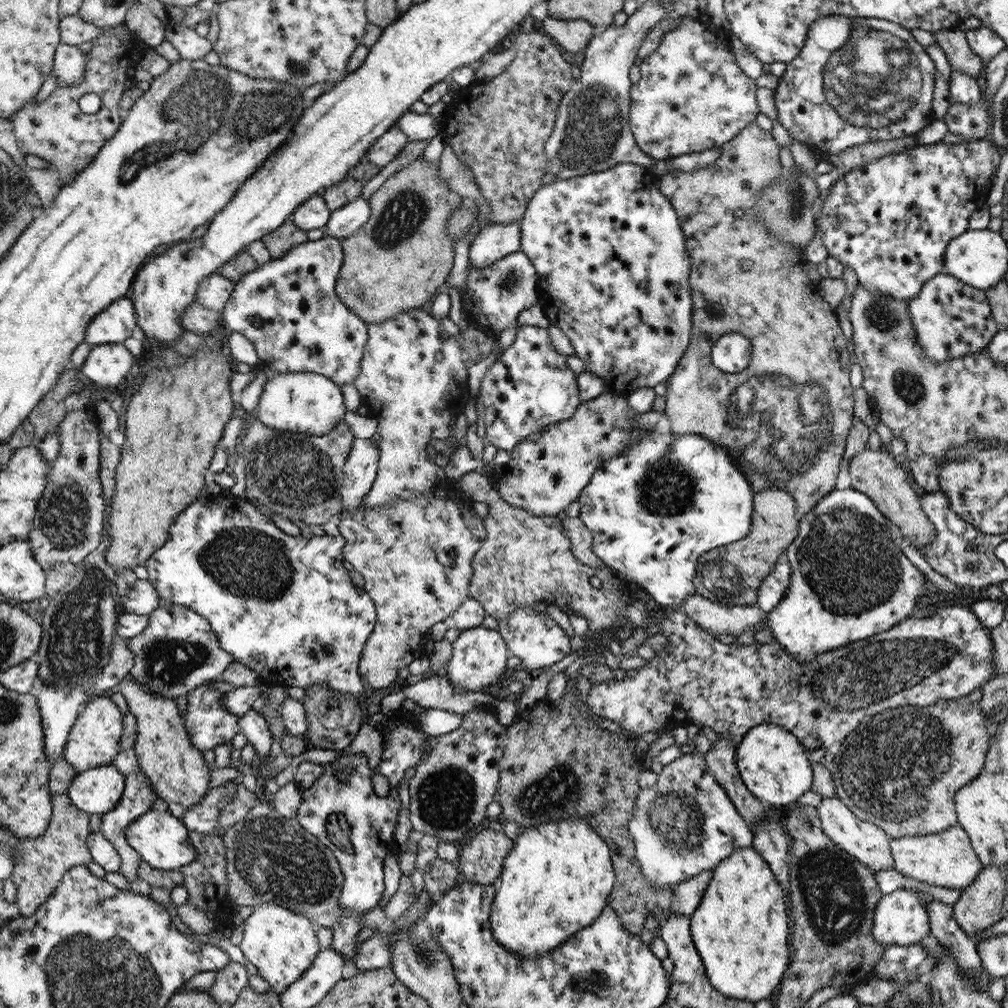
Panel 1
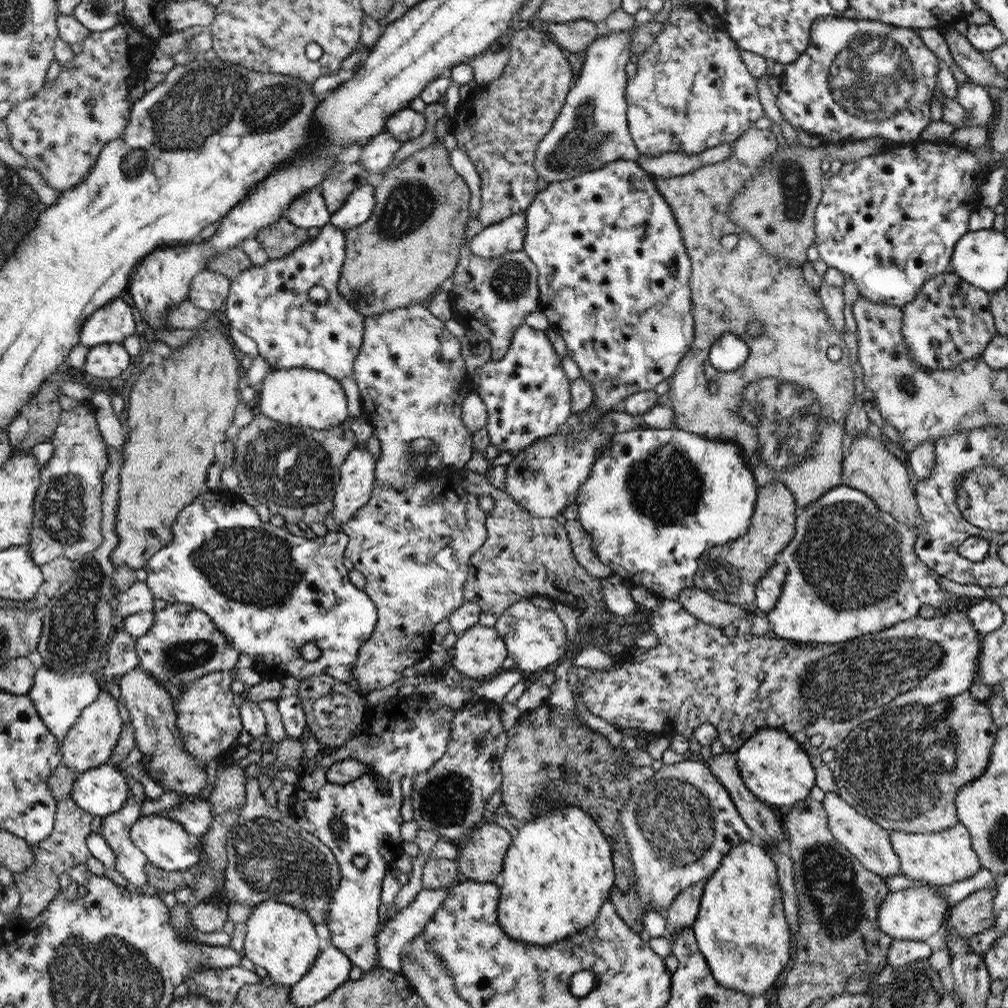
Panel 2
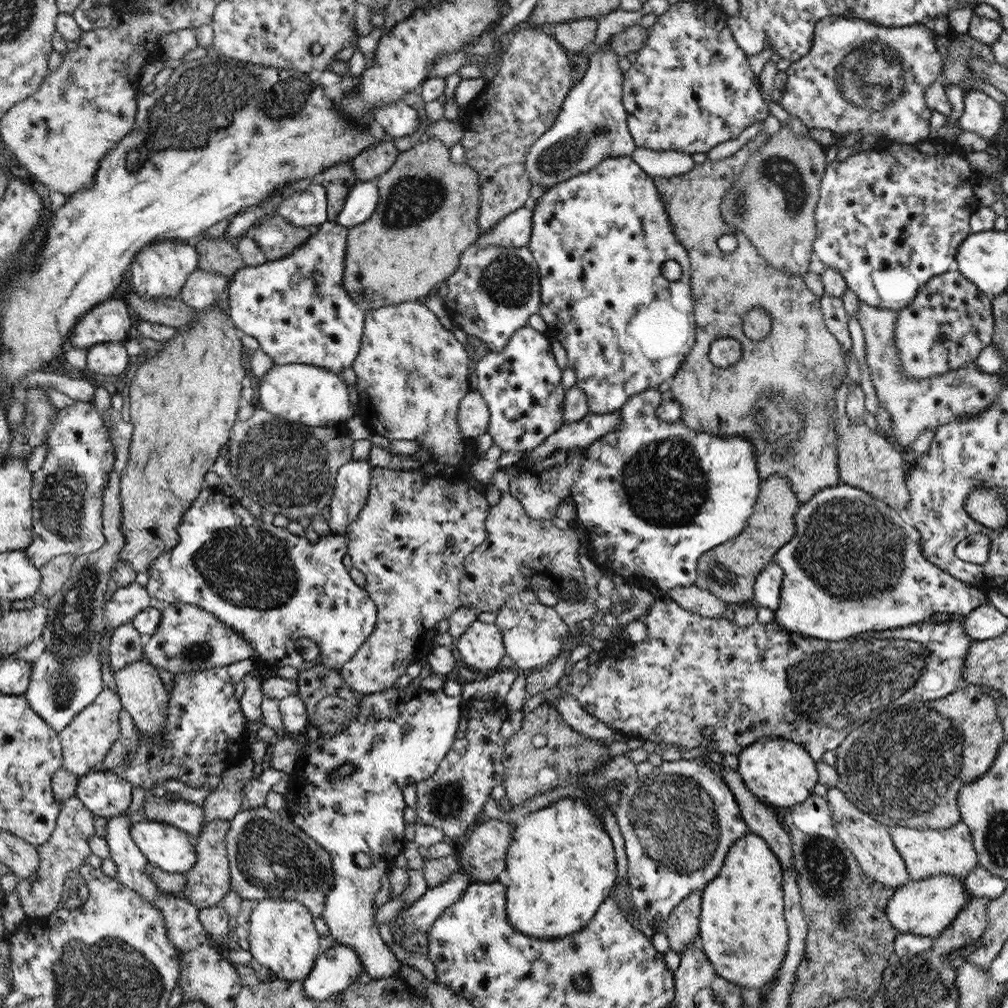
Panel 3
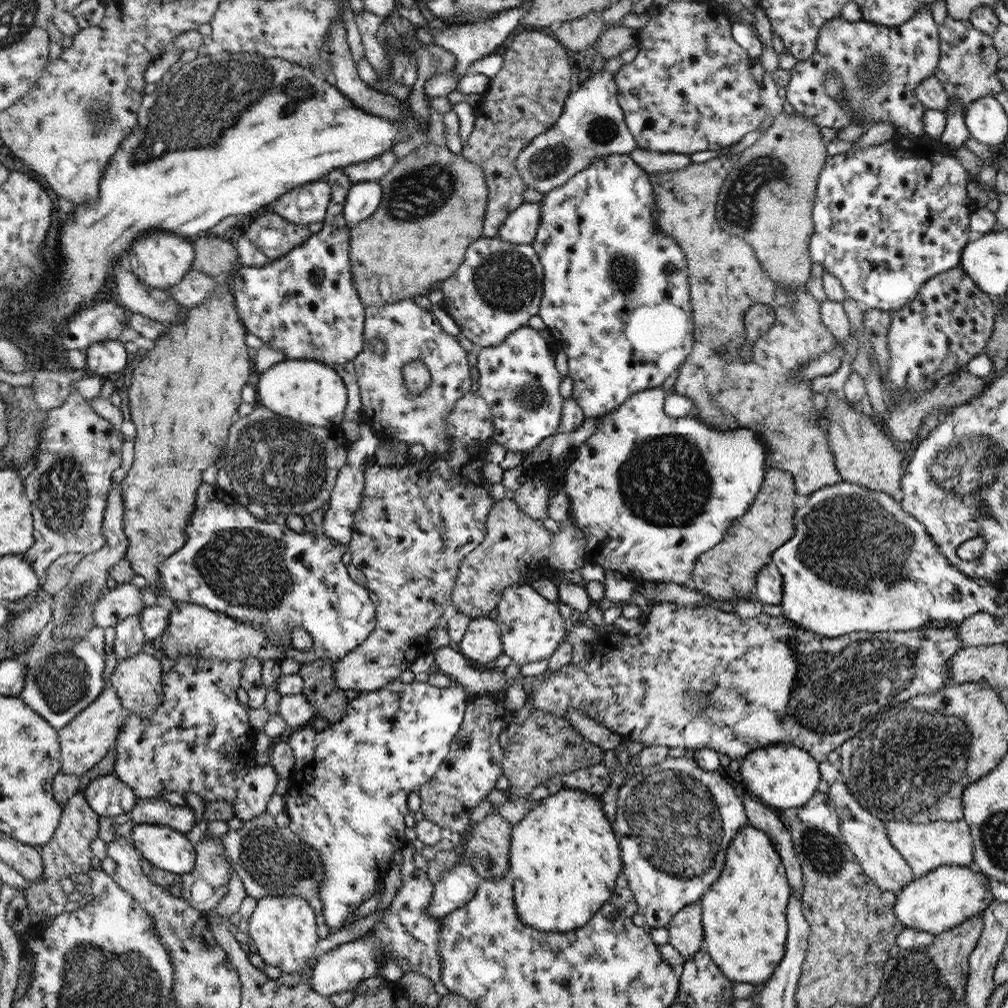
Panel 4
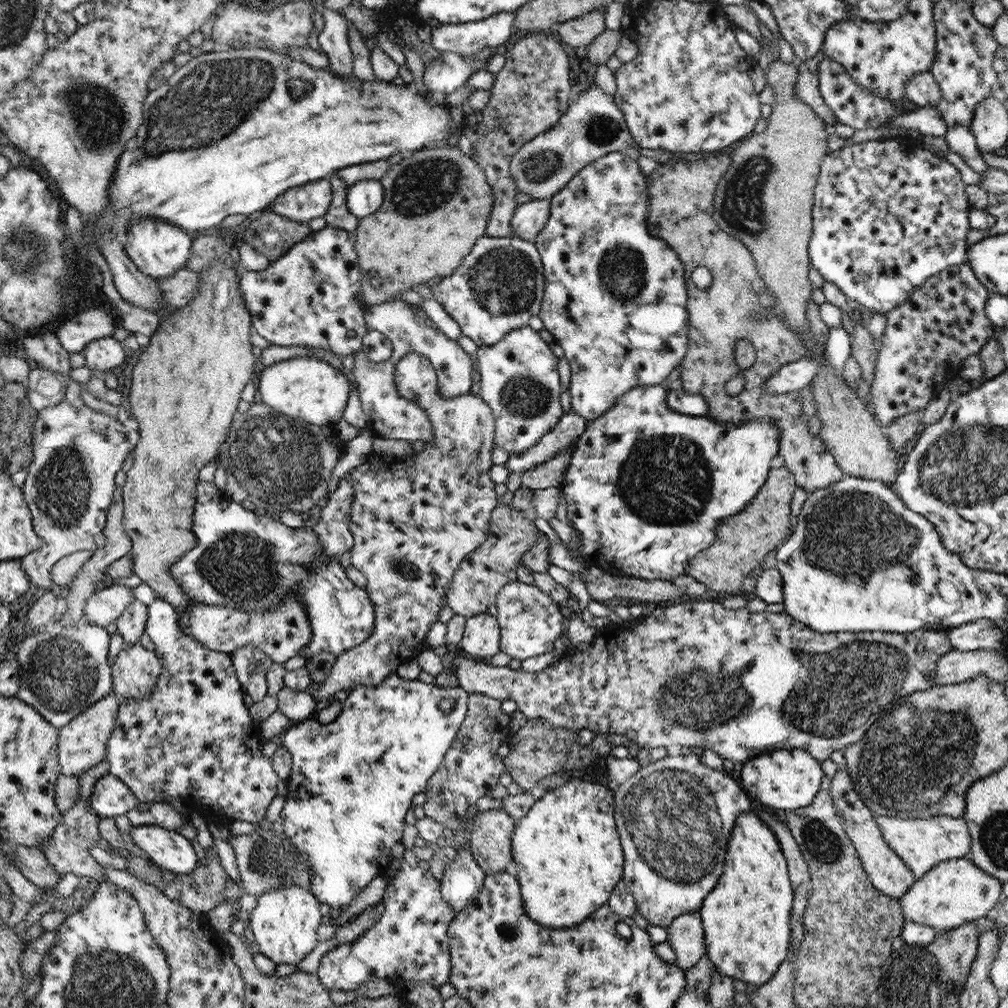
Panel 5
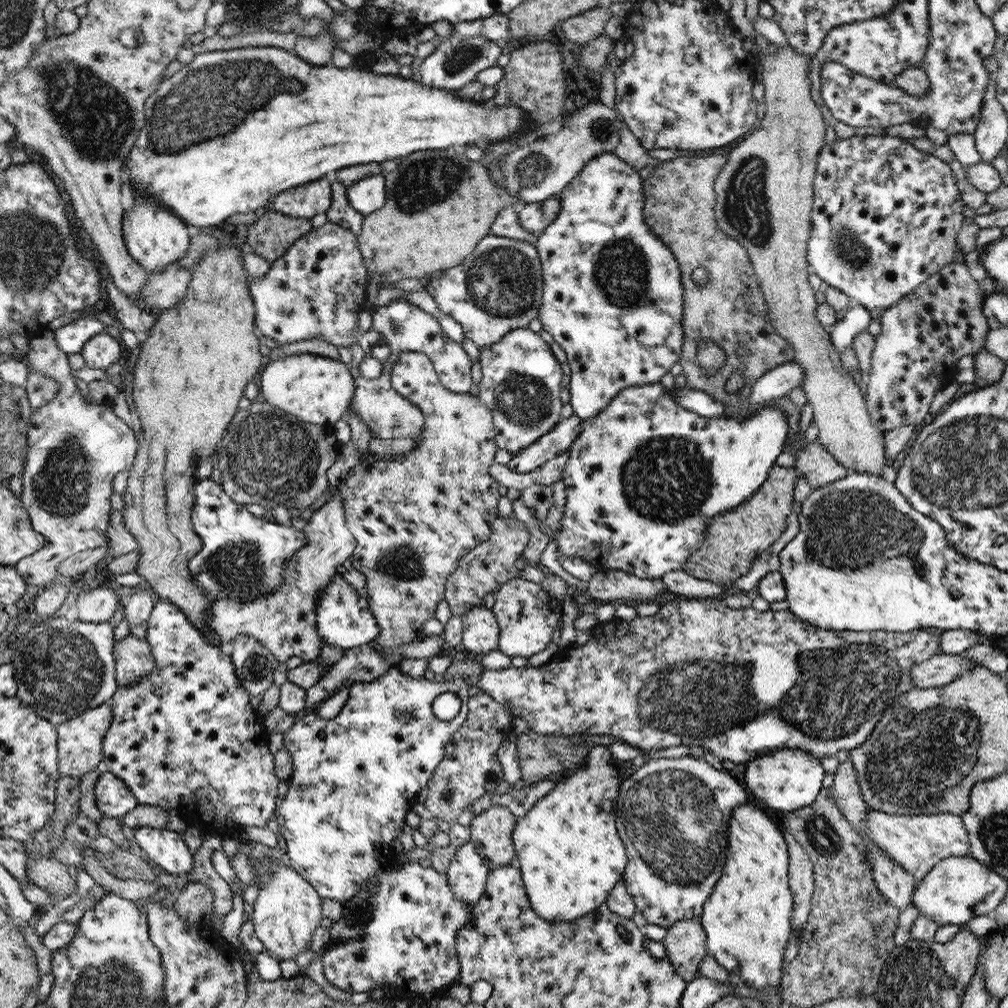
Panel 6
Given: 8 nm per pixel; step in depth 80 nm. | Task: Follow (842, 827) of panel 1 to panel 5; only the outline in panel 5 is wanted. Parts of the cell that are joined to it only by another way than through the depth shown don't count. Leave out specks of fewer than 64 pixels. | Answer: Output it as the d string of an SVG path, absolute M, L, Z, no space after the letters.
M842 765L836 776L831 778L829 793L837 813L844 820L844 830L854 841L855 848L858 848L858 855L863 861L863 868L866 869L870 882L876 890L889 896L893 901L902 900L902 896L910 890L918 878L895 849L884 840L883 831L875 820L875 814L863 803L846 766Z

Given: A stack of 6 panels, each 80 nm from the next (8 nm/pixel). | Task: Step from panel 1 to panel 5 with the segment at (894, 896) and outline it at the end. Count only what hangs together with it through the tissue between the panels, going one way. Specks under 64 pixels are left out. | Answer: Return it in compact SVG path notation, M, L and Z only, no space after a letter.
M970 859L947 860L918 878L898 902L907 922L930 926L936 932L946 932L992 915L1003 899L1002 894L1003 882Z

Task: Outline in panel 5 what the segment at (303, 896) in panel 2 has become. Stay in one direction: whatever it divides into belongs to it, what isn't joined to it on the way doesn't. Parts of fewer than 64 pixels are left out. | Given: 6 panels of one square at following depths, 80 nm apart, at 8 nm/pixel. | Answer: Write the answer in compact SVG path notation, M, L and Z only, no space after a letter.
M260 821L259 833L250 835L233 835L228 838L235 852L235 861L239 870L239 880L245 893L258 897L272 888L280 888L283 884L300 884L311 891L313 868L302 853L291 843L291 838L279 835L272 829L270 822Z

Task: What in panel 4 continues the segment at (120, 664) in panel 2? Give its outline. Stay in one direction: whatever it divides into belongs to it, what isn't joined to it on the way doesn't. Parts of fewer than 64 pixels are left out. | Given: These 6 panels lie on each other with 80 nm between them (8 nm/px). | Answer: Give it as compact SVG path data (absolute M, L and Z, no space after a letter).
M140 613L129 616L124 622L115 627L117 635L114 648L118 662L128 660L142 651L142 644L146 637L140 626Z

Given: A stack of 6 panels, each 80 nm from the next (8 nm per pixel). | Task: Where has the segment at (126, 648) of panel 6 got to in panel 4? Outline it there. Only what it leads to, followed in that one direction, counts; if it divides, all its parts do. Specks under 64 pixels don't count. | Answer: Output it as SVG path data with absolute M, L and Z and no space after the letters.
M141 651L132 658L119 662L111 676L111 682L117 688L127 712L151 716L162 705L162 663L158 662L154 655Z

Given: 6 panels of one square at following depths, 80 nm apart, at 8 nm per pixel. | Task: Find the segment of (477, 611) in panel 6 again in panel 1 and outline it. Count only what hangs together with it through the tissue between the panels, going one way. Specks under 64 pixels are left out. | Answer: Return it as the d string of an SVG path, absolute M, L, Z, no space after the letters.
M480 626L461 631L456 640L451 643L452 654L443 671L451 686L455 686L459 690L476 692L496 685L496 682L506 672L509 649L506 648L506 643L507 641L503 639L503 635L496 628L487 629Z

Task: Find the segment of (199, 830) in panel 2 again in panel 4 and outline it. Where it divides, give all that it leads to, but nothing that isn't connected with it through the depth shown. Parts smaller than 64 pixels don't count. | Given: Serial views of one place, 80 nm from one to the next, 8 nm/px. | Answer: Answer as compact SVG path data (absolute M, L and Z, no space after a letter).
M163 797L138 799L131 812L131 820L136 825L166 825L185 834L197 823L194 810L189 805L174 806Z

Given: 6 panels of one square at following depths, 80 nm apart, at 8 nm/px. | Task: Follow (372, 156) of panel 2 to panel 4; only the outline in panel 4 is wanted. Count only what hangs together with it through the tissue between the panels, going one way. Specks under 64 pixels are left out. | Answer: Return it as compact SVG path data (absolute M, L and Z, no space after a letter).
M388 149L370 160L344 167L343 171L350 177L353 184L364 181L380 181L385 174L388 174L396 161L393 149Z

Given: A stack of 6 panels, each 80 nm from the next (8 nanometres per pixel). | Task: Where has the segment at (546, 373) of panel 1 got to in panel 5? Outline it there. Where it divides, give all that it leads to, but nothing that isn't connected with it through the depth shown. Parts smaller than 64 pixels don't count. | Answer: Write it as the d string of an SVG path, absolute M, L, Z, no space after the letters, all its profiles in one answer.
M531 327L511 331L492 346L479 347L476 391L491 408L495 419L495 446L510 453L536 447L558 425L562 416L558 360L550 346Z

